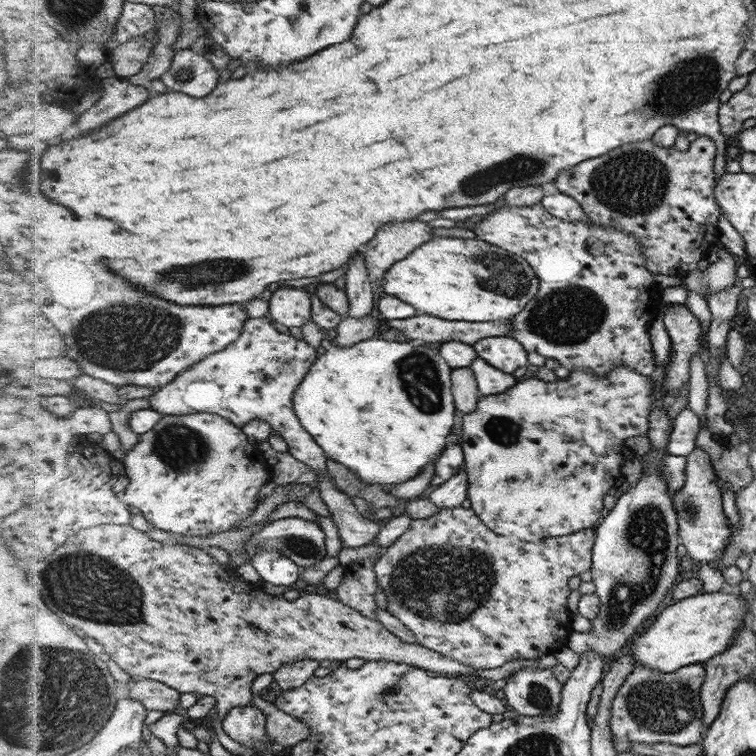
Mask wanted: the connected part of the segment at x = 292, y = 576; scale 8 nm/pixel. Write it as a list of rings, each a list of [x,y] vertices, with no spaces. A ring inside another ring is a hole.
[[[260,550],[253,557],[253,563],[263,581],[289,589],[298,584],[297,564],[288,557],[282,556],[278,550]]]

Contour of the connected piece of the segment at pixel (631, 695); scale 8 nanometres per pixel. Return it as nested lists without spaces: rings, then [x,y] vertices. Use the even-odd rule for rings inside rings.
[[[703,663],[681,669],[661,671],[647,666],[634,667],[618,689],[611,706],[611,740],[618,753],[627,752],[633,742],[656,745],[668,742],[692,746],[701,742],[704,726],[704,706],[701,686],[705,682]]]

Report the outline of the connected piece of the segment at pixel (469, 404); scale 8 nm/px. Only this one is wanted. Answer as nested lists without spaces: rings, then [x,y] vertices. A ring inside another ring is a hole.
[[[469,366],[453,370],[453,393],[457,401],[457,409],[462,414],[468,414],[477,409],[477,402],[482,394],[478,390],[475,374]]]

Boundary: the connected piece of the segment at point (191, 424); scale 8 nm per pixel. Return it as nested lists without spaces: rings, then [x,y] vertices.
[[[214,413],[185,414],[185,415],[165,415],[154,430],[140,436],[139,443],[130,451],[124,459],[127,466],[126,475],[130,478],[130,483],[121,494],[128,506],[140,509],[141,514],[156,529],[165,530],[182,536],[212,537],[220,533],[234,531],[244,520],[254,516],[259,505],[261,490],[272,480],[274,480],[273,467],[268,464],[266,456],[259,449],[259,445],[249,439],[249,434],[238,425],[235,425],[229,418]]]

